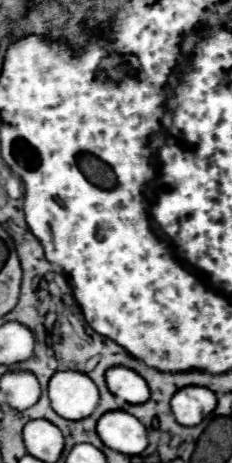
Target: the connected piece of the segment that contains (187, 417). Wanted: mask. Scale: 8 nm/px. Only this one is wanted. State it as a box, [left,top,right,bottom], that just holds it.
[172,386,216,426]

